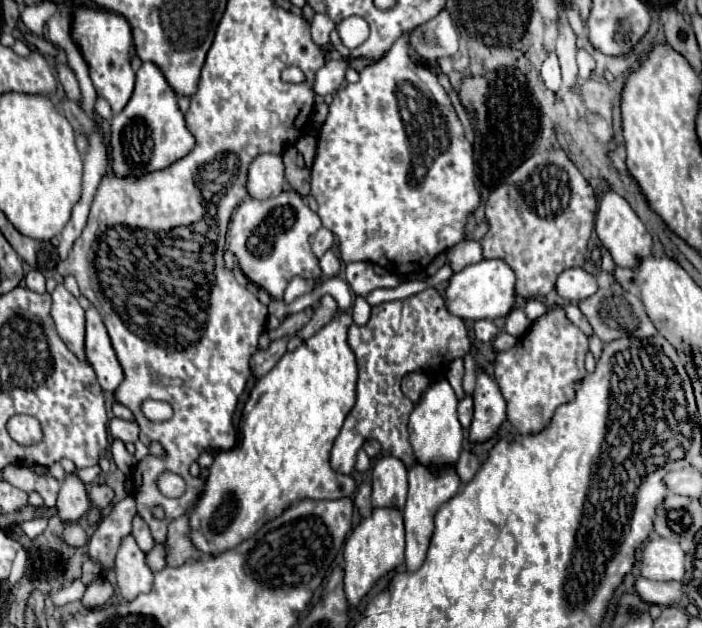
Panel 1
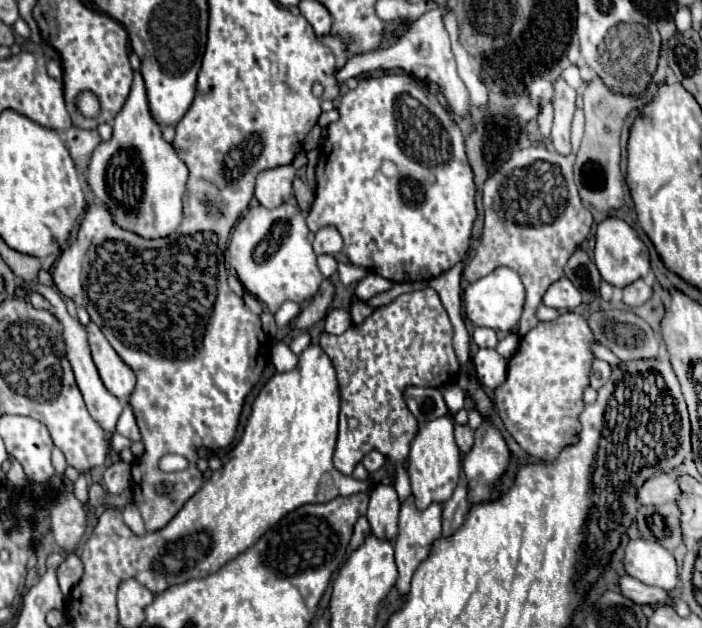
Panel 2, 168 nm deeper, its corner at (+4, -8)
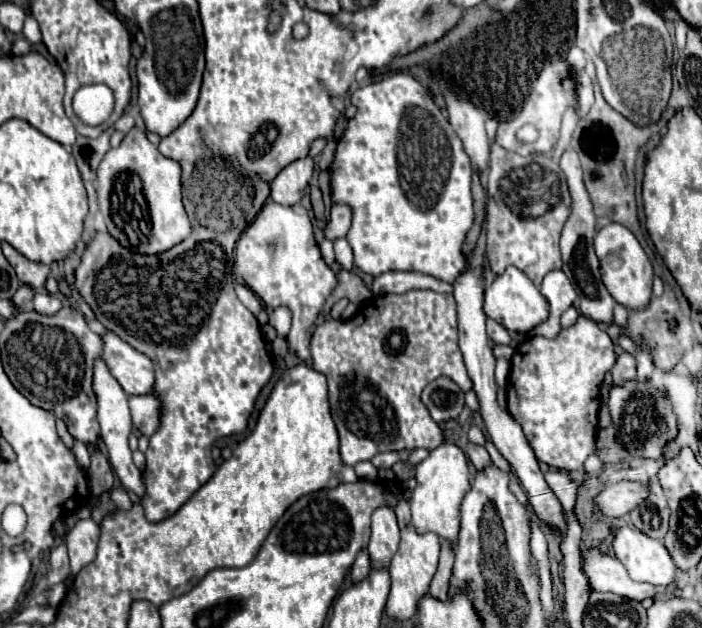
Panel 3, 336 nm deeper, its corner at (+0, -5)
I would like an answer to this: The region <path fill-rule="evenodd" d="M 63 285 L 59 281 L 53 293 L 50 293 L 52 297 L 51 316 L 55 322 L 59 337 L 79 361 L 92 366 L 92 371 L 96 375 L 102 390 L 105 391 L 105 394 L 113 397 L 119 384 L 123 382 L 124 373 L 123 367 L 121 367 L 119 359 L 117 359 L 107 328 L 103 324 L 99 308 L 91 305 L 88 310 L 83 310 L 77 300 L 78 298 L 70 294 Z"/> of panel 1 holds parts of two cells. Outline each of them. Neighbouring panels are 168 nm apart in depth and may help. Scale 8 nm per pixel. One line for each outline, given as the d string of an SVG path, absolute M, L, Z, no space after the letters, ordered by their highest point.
M61 281L54 288L51 316L59 337L79 361L88 363L85 347L86 311L80 306L78 298L70 294Z
M94 305L86 310L85 347L88 365L92 366L92 371L105 394L113 397L119 384L123 382L123 367L117 359L99 308Z

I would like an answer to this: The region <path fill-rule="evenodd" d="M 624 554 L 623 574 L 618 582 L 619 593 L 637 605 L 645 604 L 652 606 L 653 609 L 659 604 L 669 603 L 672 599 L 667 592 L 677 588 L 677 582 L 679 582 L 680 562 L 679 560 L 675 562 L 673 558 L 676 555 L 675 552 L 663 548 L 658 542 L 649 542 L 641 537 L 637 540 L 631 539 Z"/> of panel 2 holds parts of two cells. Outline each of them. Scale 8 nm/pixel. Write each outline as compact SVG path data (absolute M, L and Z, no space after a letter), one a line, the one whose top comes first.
M641 537L631 539L624 554L623 572L632 578L667 592L677 588L680 562L675 562L675 552L663 548L658 542L649 542Z
M623 572L618 583L619 593L637 605L643 606L645 604L655 609L659 604L666 604L672 600L663 588L643 584L643 582L632 578L626 572Z

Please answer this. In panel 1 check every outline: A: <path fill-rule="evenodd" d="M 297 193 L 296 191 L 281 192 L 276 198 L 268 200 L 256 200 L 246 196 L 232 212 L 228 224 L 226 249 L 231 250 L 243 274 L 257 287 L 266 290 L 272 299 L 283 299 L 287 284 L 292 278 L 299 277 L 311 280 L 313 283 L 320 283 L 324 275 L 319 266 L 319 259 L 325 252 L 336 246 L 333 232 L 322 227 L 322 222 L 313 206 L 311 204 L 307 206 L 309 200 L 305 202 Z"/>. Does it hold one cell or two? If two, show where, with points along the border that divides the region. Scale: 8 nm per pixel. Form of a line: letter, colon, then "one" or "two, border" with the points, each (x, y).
A: two, border (322, 227), (310, 239), (311, 249), (318, 259)

